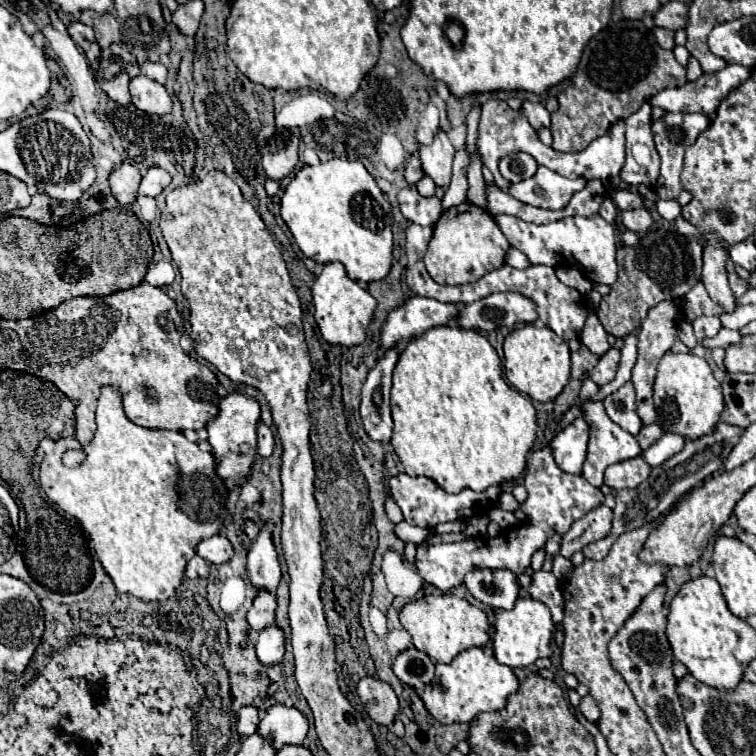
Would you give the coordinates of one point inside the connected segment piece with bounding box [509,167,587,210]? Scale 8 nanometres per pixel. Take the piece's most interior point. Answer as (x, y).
(546, 189)

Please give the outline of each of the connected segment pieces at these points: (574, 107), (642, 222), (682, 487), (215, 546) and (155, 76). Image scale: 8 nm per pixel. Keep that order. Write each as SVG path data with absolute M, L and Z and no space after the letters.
M625 21L611 23L587 43L571 85L557 95L559 109L551 113L551 147L557 151L583 151L611 123L635 113L651 95L687 81L685 67L675 61L673 51L661 49L643 23Z
M631 209L631 211L621 211L621 223L635 233L643 233L651 227L653 219L645 209Z
M721 421L713 435L707 435L707 437L697 439L697 441L685 441L683 451L679 451L677 455L667 459L663 465L653 467L649 479L645 479L639 487L617 491L617 495L615 495L617 505L613 509L613 527L611 527L611 533L607 537L603 537L599 541L593 541L587 547L583 547L585 559L603 559L609 553L611 545L617 541L617 537L621 533L639 529L639 527L655 521L659 515L663 515L667 509L671 509L687 491L691 491L697 483L707 479L709 475L717 473L725 465L727 455L737 445L737 441L743 435L743 431L745 431L743 427L729 425L729 423Z
M213 535L209 539L199 541L199 545L197 545L195 551L207 563L215 563L215 565L227 563L227 559L231 559L231 555L233 555L233 547L231 547L229 539L221 537L221 535Z
M143 63L141 73L157 83L165 83L165 79L167 79L167 69L163 63Z

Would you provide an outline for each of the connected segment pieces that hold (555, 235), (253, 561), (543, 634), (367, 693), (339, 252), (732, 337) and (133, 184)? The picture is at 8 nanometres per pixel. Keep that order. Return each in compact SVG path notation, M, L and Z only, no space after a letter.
M495 215L503 235L511 243L511 247L523 251L533 265L549 265L549 267L575 267L581 265L585 277L593 283L613 285L617 281L617 263L615 263L615 227L609 225L601 215L591 217L567 217L547 225L525 223L519 217L511 215Z
M263 529L255 539L251 551L247 553L247 581L257 591L275 593L279 579L281 579L281 567L277 551L271 541L271 533Z
M531 597L517 599L513 609L495 611L495 635L493 635L493 653L495 659L509 667L531 667L539 657L553 655L553 621L545 603Z
M365 677L359 681L357 695L365 705L367 715L377 725L385 725L385 727L393 725L395 715L399 711L399 701L395 691L387 683L379 681L377 677Z
M337 157L299 169L281 195L281 217L305 257L317 263L341 261L347 277L361 283L385 279L391 269L393 217L389 209L363 163Z
M721 329L721 331L717 333L717 337L713 337L713 339L701 339L699 343L701 343L703 347L707 347L707 349L713 349L713 347L723 347L723 349L727 349L729 345L735 345L735 343L739 343L739 339L741 339L739 331Z
M123 163L109 175L111 193L121 205L129 205L137 199L139 183L141 183L141 175L133 163Z

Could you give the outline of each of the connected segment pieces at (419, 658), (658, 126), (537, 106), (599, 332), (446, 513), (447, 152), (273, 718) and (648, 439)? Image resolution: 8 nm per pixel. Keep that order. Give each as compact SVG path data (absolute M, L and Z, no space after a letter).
M413 645L401 651L393 661L393 673L407 685L411 685L419 695L423 693L423 687L431 683L435 671L435 663Z
M665 113L661 119L653 121L651 129L653 129L653 137L655 137L655 147L661 155L661 175L655 185L659 199L677 199L679 197L679 193L683 191L679 175L681 175L681 167L683 167L685 149L691 143L695 143L699 133L703 133L707 127L709 127L709 117L703 113Z
M523 101L521 113L527 117L527 121L529 121L535 129L539 129L539 127L549 127L549 111L545 109L543 103Z
M595 313L589 315L589 319L587 319L585 327L583 327L583 333L581 333L581 341L597 357L605 355L611 349L609 343L607 343L607 333L605 333L605 329L599 323L599 319L597 319Z
M399 473L395 477L389 479L389 487L391 487L391 495L397 501L397 505L401 507L403 519L409 525L417 525L423 529L433 529L437 523L445 523L445 521L467 521L473 515L481 515L485 511L489 511L491 507L495 507L499 493L501 493L501 485L489 487L487 491L475 493L471 489L463 489L459 493L445 493L433 479L429 477L411 477L407 473Z
M439 131L429 147L419 147L421 155L421 169L425 175L429 175L437 187L447 187L451 179L451 163L455 149L447 135Z
M275 705L267 709L259 721L257 733L267 739L275 751L285 745L303 745L309 723L301 711L287 705Z
M653 423L653 425L645 425L639 435L637 435L637 441L641 445L641 449L647 449L651 443L655 443L659 437L663 435L663 431L659 431L659 425Z

